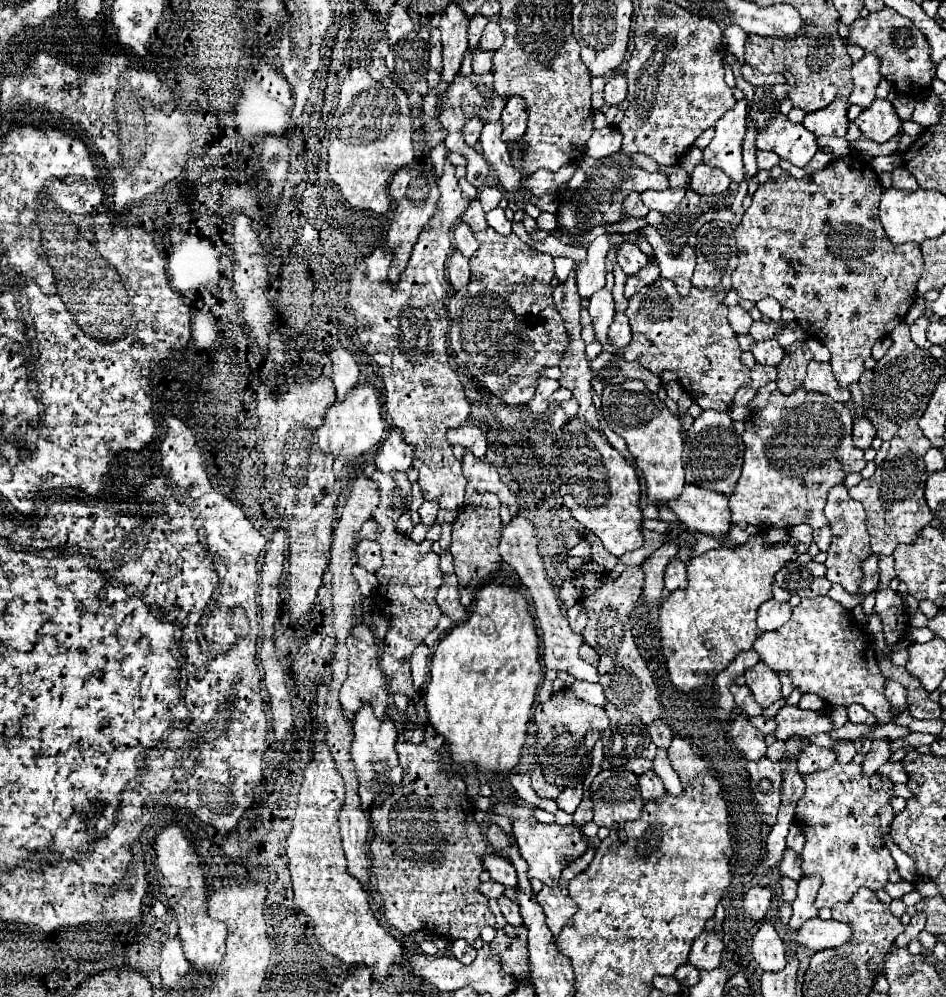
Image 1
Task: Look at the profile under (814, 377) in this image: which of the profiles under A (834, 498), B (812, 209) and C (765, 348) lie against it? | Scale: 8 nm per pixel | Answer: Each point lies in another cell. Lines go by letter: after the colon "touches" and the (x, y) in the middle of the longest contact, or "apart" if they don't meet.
A: apart
B: touches (836, 378)
C: apart

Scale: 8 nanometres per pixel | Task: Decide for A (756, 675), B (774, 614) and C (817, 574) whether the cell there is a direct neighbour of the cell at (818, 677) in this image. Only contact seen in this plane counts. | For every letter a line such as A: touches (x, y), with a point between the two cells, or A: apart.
A: touches (769, 667)
B: touches (779, 627)
C: touches (814, 597)

